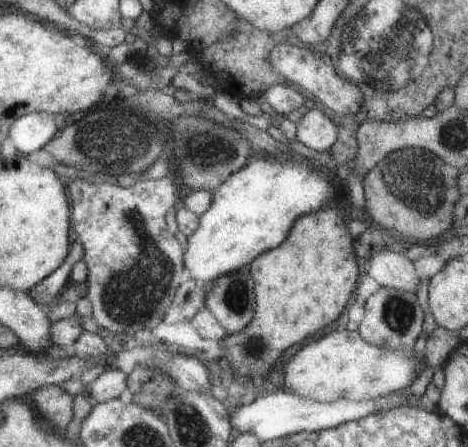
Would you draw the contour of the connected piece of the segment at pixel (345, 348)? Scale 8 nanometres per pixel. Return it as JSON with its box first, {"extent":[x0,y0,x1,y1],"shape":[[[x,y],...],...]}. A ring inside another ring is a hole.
{"extent":[282,330,422,403],"shape":[[[336,330],[328,335],[324,335],[317,341],[310,341],[303,345],[302,349],[296,353],[284,364],[282,371],[282,390],[293,393],[298,397],[310,399],[310,401],[330,403],[336,399],[349,399],[352,401],[362,401],[374,399],[376,396],[389,394],[390,392],[400,392],[404,387],[408,387],[419,375],[422,361],[413,354],[413,351],[404,351],[404,349],[380,349],[375,345],[370,345],[364,341],[357,330]]]}

